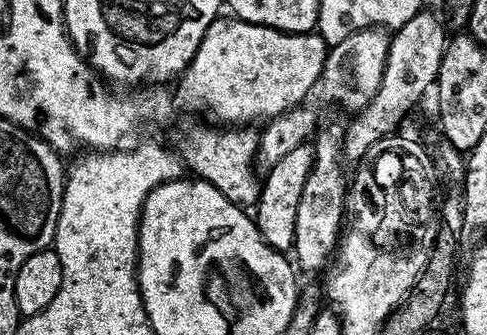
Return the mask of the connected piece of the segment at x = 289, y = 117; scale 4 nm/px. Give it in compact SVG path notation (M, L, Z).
M370 28L356 30L351 36L347 36L347 40L339 40L339 44L328 47L321 74L317 83L310 88L307 101L264 123L265 131L260 131L257 139L256 165L260 169L262 166L262 171L267 172L275 164L279 164L279 160L283 160L283 156L287 156L291 148L302 145L306 141L305 137L312 132L313 125L317 122L317 113L324 108L325 102L329 106L350 106L353 112L364 110L383 80L389 39L390 35L384 29Z

